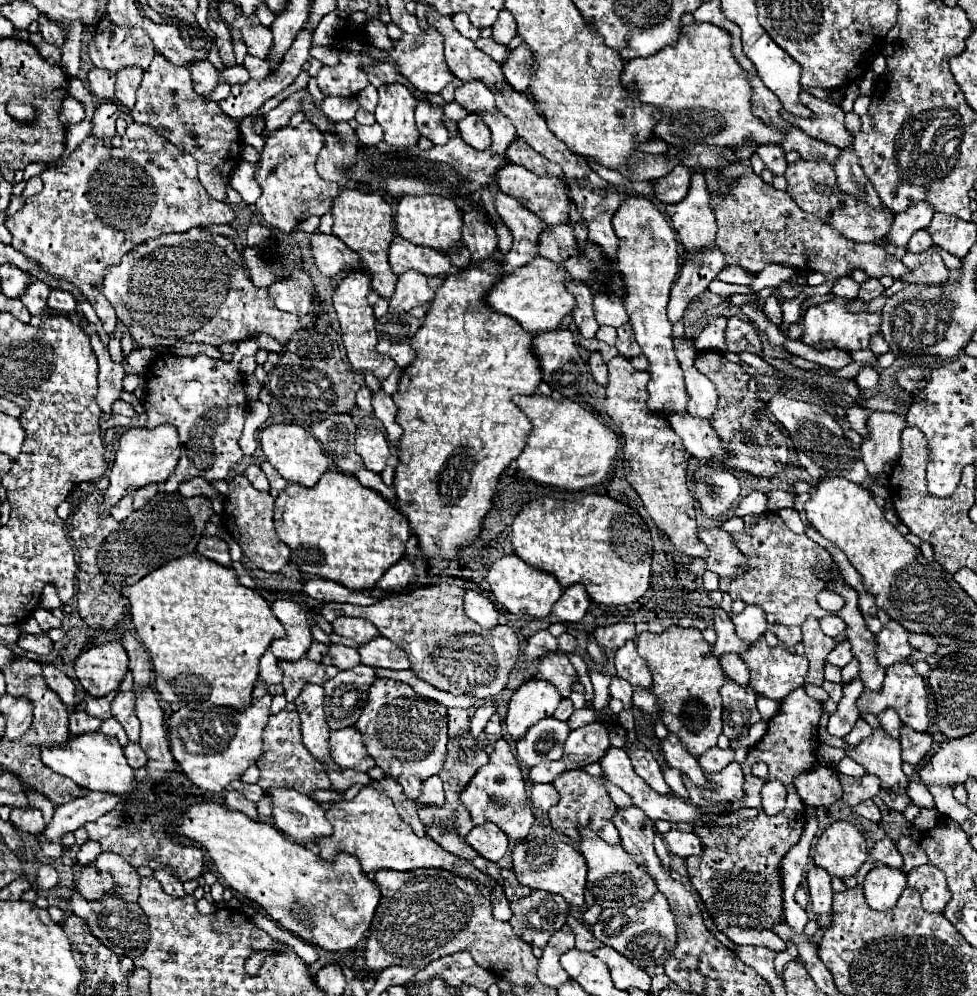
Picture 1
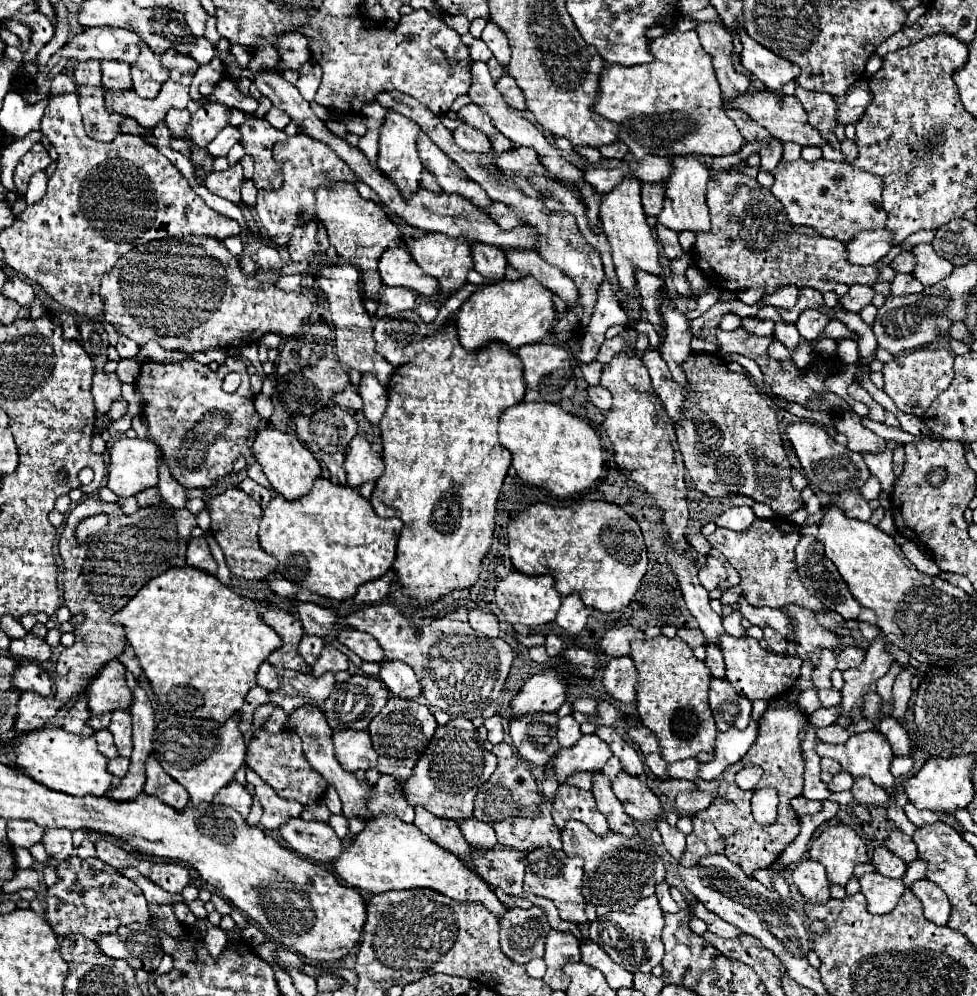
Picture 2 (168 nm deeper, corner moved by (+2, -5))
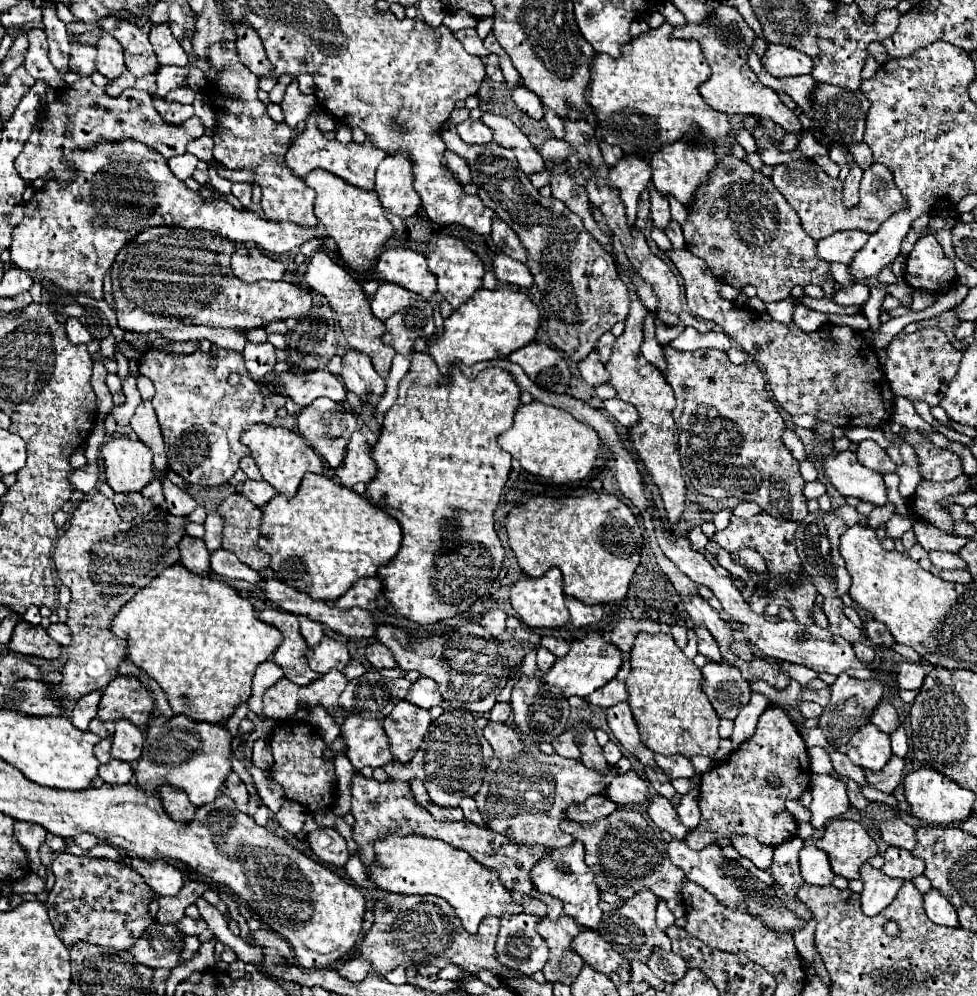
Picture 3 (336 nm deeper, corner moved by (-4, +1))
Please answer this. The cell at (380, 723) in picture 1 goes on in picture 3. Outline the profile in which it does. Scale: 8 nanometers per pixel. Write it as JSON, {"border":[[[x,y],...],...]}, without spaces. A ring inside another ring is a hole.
{"border":[[[399,701],[399,705],[395,705],[383,721],[395,761],[409,763],[415,757],[429,725],[431,715],[427,709],[419,709],[409,701]]]}

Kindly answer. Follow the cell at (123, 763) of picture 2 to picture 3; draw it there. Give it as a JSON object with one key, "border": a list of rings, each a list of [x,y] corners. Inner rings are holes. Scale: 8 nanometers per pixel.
{"border":[[[111,759],[109,763],[99,767],[99,777],[109,783],[109,785],[121,785],[121,783],[129,783],[131,777],[131,765],[125,761],[115,761]]]}

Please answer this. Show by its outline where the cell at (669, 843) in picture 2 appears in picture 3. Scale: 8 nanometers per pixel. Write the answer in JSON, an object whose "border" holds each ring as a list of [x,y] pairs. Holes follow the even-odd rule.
{"border":[[[661,795],[651,797],[651,799],[649,799],[649,809],[647,809],[647,813],[649,813],[651,821],[653,821],[659,829],[667,831],[673,839],[679,839],[679,841],[685,839],[685,835],[687,835],[689,829],[681,823],[675,807],[673,807],[665,797],[661,797]]]}

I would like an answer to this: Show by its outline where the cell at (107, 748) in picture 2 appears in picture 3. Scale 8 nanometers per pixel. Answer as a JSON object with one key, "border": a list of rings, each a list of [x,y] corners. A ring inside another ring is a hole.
{"border":[[[105,737],[97,743],[95,757],[99,759],[99,763],[107,763],[111,759],[111,737]]]}

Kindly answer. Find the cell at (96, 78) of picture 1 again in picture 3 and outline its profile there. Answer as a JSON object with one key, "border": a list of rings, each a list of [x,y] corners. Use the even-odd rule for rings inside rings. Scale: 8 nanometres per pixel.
{"border":[[[73,43],[69,69],[79,75],[91,75],[95,71],[95,47]]]}

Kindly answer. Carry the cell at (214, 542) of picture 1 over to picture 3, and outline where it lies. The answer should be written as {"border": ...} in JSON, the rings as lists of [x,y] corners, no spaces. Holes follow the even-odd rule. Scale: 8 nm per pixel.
{"border":[[[183,537],[179,543],[179,551],[181,551],[181,563],[197,573],[197,575],[209,575],[211,573],[211,563],[209,557],[211,553],[207,551],[203,539],[195,539],[195,537]]]}

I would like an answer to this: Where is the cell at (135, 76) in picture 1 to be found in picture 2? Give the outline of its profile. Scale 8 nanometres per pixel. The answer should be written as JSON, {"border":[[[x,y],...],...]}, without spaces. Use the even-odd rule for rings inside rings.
{"border":[[[101,61],[101,81],[105,89],[111,91],[127,91],[131,89],[131,79],[129,79],[131,65],[121,63],[121,61]]]}

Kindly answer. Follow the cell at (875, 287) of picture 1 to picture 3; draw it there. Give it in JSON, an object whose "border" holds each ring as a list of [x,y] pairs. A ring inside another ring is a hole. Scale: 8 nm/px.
{"border":[[[849,285],[849,287],[841,287],[833,301],[839,305],[865,305],[869,299],[869,287],[867,285]]]}

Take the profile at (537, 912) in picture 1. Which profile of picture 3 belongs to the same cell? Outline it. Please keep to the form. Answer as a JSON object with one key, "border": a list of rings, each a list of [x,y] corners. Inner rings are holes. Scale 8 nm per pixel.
{"border":[[[525,913],[507,915],[501,919],[501,929],[497,935],[497,957],[503,965],[529,975],[543,969],[549,949],[543,937],[539,937],[535,931],[539,921],[541,917]]]}

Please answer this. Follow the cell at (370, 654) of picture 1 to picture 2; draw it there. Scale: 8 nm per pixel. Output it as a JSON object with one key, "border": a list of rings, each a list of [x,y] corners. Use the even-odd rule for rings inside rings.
{"border":[[[383,661],[379,679],[387,685],[387,689],[391,691],[393,697],[411,701],[411,699],[417,699],[421,695],[419,679],[415,677],[413,669],[409,669],[401,661],[393,661],[393,663],[385,663]]]}

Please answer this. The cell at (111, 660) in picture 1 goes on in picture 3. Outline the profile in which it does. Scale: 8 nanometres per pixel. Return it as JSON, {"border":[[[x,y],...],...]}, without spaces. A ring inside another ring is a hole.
{"border":[[[117,675],[103,691],[99,701],[99,719],[117,721],[121,717],[145,729],[153,711],[153,699],[137,677]]]}

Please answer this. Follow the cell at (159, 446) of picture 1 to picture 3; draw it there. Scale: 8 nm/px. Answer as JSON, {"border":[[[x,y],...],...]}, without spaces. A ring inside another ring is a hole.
{"border":[[[111,439],[101,447],[107,483],[115,493],[141,491],[153,479],[153,453],[143,441]]]}

